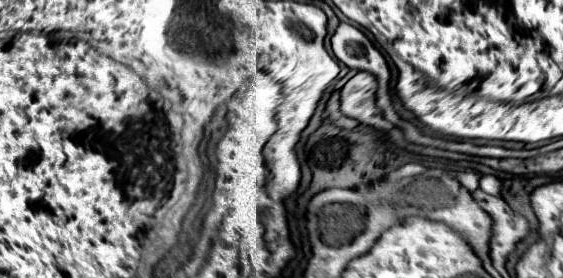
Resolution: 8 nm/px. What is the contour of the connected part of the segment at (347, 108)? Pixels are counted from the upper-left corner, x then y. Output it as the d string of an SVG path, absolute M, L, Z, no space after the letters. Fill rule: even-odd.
M369 72L355 74L341 90L341 112L359 122L367 122L375 128L387 126L389 122L379 118L381 112L375 104L375 92L377 92L377 80L373 74Z

